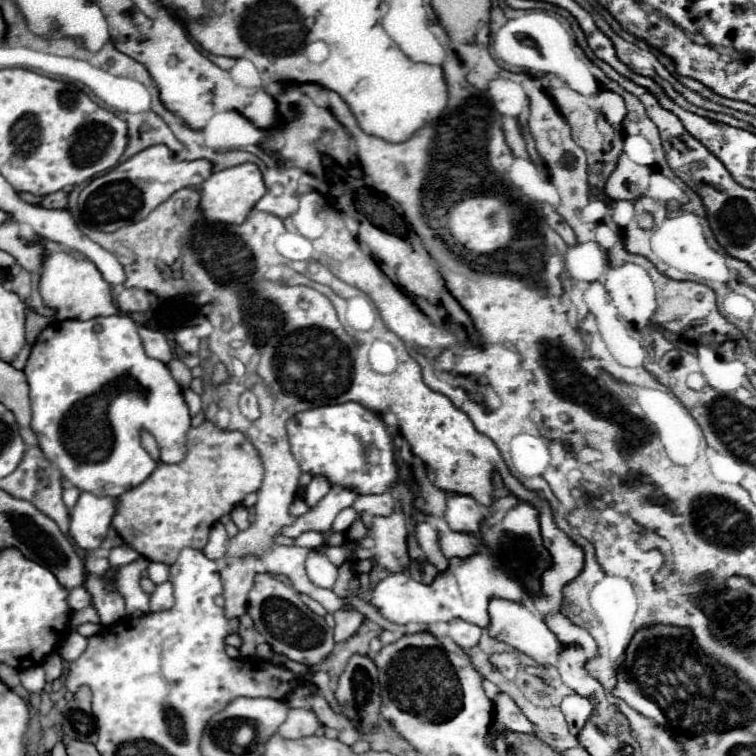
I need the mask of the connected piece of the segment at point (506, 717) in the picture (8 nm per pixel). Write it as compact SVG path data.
M500 693L496 699L494 699L494 707L496 707L496 725L498 725L498 731L504 735L504 733L532 733L532 723L520 713L520 709L516 707L516 703Z

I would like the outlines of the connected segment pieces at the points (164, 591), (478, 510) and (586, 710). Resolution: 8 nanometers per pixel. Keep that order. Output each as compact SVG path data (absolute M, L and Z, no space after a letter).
M160 583L156 585L154 593L150 593L150 611L164 611L174 605L174 595L172 595L172 585Z
M446 493L446 519L454 531L472 533L478 537L486 513L488 509L484 505L478 505L474 497L460 493Z
M572 693L572 695L568 695L562 701L560 710L566 715L566 721L570 725L570 731L574 735L578 735L582 731L582 727L586 725L586 721L592 719L594 707L596 707L594 701L590 701L588 697L582 697L578 693Z

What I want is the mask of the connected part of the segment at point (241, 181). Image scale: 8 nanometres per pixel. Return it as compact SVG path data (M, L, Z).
M242 163L242 165L234 165L230 169L214 171L202 183L200 191L202 191L200 209L204 211L204 217L208 221L236 223L238 225L238 223L242 223L246 219L246 215L256 205L256 201L262 199L262 195L266 193L266 185L264 185L264 177L262 177L262 171L258 169L258 165L254 165L254 163Z

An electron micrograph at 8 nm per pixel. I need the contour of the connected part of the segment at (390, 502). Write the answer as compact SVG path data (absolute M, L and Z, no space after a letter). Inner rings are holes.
M386 491L380 495L358 495L352 507L358 513L366 513L366 515L390 515L394 509L394 503L396 503L394 493Z

